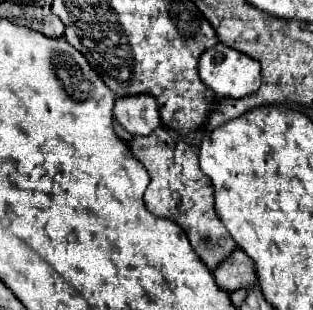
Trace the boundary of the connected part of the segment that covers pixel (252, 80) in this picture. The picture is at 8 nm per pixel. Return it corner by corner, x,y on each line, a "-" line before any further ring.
218,43
200,57
200,79
220,99
242,99
258,91
260,63

